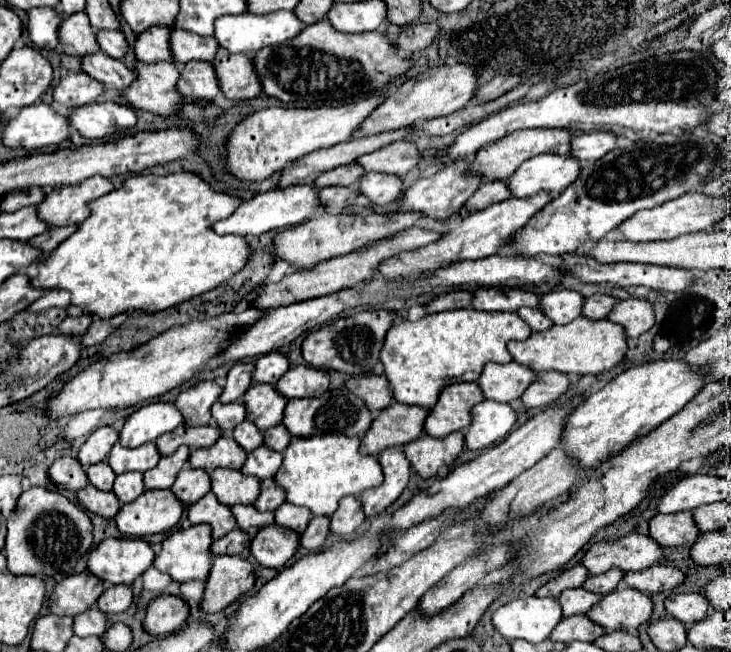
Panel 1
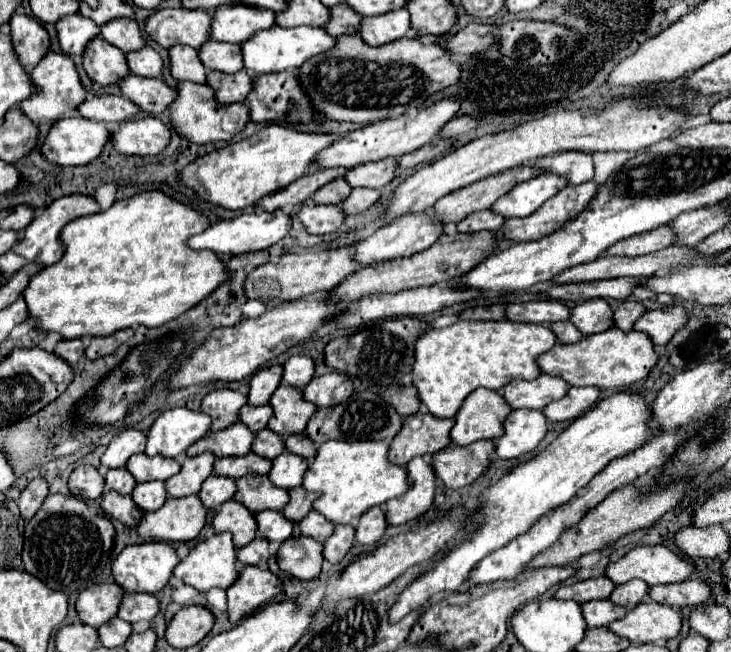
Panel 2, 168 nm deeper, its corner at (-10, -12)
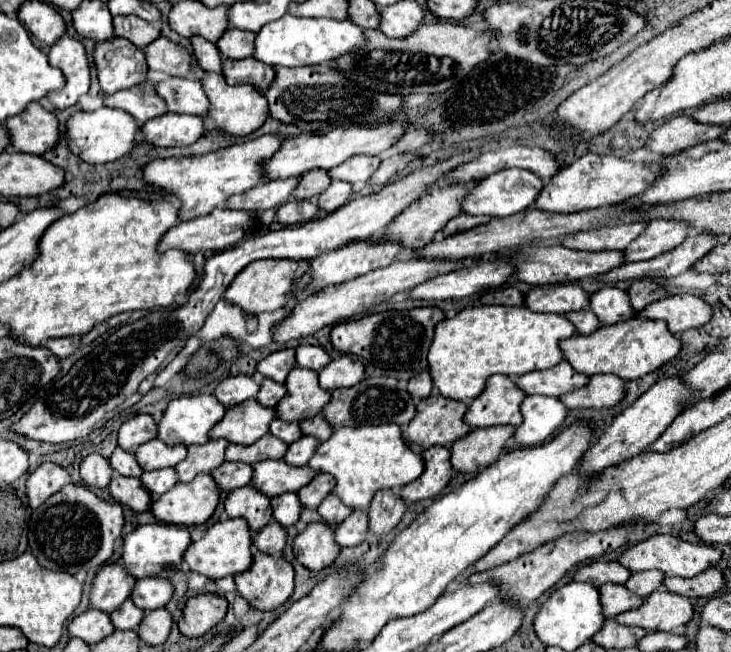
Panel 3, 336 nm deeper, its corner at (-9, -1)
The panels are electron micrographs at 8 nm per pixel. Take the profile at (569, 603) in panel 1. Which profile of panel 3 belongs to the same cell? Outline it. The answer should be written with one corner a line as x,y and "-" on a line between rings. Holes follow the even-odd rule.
606,583
598,587
598,591
600,591
600,605
604,611
604,617
616,617
618,613
630,611
642,605
642,597
630,593
628,589
624,589
624,585

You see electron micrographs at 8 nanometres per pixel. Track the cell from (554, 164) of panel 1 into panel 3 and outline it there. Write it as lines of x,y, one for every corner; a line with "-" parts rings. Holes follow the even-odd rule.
504,169
498,173
492,173
490,177
484,177
470,195
462,201
462,211
470,215
490,215
490,217
508,217
514,215
534,203
538,193
542,191
544,183
542,179
526,169

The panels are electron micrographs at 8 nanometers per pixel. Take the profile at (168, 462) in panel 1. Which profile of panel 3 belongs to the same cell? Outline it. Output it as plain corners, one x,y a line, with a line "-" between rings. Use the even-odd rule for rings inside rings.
214,439
204,445
190,445
188,457
174,467
178,473
178,481
190,483
198,473
212,473
218,465
224,463
226,445
226,439

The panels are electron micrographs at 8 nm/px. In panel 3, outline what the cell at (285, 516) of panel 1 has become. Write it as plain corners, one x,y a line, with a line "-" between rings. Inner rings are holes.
330,495
318,505
316,511
330,527
336,527
340,521
344,521
352,513
352,509
346,509
346,505
338,501
338,497
330,497

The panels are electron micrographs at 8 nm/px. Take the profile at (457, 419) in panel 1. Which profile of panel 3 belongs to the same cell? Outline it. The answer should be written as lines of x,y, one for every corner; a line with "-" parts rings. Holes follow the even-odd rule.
492,375
486,381
484,391
468,405
464,413
464,423
474,427
492,425
512,425
522,423
520,403
526,393
522,393
506,375

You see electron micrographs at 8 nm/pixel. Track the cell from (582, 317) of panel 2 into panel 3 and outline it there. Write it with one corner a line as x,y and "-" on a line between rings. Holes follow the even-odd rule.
602,287
590,295
590,309
602,325
612,325
634,317
628,293
618,287

